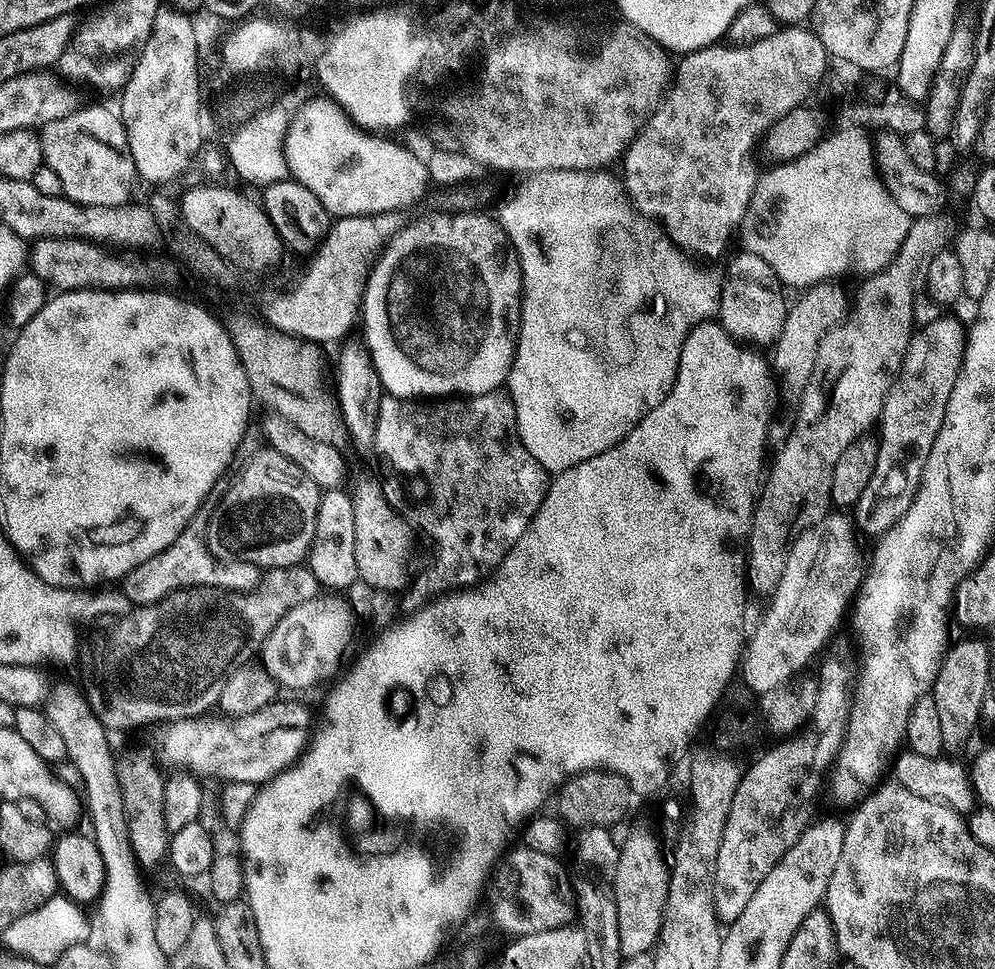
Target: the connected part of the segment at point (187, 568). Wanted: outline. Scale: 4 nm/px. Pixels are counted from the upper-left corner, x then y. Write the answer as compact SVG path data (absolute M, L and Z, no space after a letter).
M198 509L182 534L178 534L178 538L174 538L166 550L154 554L154 558L146 558L142 566L129 572L122 581L122 587L133 600L131 603L139 606L158 602L179 588L227 588L244 592L255 588L260 583L261 575L261 569L252 564L220 560L213 554L208 545L208 520L204 512Z

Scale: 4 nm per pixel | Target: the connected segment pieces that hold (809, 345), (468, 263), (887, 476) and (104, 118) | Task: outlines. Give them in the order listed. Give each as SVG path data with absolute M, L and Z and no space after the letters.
M825 282L803 289L795 301L791 301L786 322L782 322L782 334L778 334L771 349L770 367L778 377L778 396L784 399L789 410L795 409L810 386L814 374L814 362L818 358L818 346L826 333L836 327L850 311L850 296L839 288L839 283Z
M479 211L462 212L459 214L439 214L440 216L430 216L426 220L414 219L407 223L406 227L401 229L399 233L389 242L381 253L378 261L373 265L372 272L369 274L368 284L365 286L363 305L362 305L362 324L364 320L364 336L363 343L366 345L369 354L374 362L374 370L378 370L378 378L380 379L383 391L390 396L403 396L405 398L448 398L455 394L457 397L481 396L487 392L495 392L508 379L508 371L512 369L512 359L516 353L516 338L520 331L520 302L522 299L522 289L524 287L524 277L520 274L520 260L516 257L516 251L512 245L508 243L508 235L504 233L503 228L495 219L492 220L488 216L480 216Z
M940 316L937 320L930 321L921 332L920 329L913 331L912 341L908 344L900 372L886 394L884 409L880 411L878 421L880 445L874 474L870 474L870 482L866 482L866 490L862 490L854 505L856 511L854 522L863 535L865 532L866 535L872 536L871 538L883 536L910 508L910 502L914 502L922 478L922 470L926 466L926 458L930 458L930 446L934 446L934 438L938 438L942 418L946 418L946 402L950 402L950 390L954 390L954 382L964 361L965 339L966 324L955 320L952 316Z
M100 104L77 107L65 118L44 124L38 135L42 142L45 167L58 174L62 181L62 194L68 199L84 205L106 206L122 205L129 201L129 194L138 175L128 146L125 126L113 107L110 109Z

